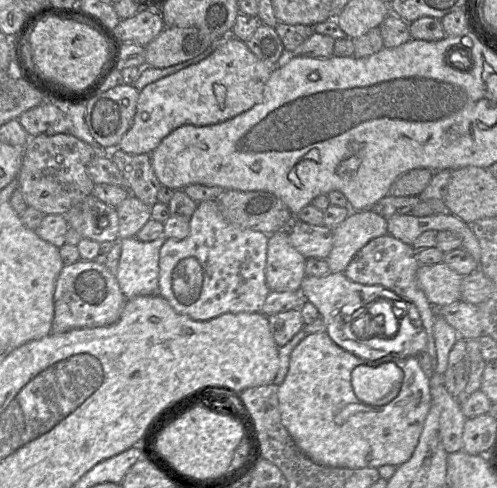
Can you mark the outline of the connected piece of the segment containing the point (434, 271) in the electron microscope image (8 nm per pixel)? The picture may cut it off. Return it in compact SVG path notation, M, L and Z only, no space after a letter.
M442 262L420 265L417 270L417 283L432 306L460 301L462 277Z

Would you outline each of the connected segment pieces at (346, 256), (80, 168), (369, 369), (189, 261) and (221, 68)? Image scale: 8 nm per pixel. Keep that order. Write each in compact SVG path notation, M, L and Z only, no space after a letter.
M351 211L333 230L333 247L325 259L330 272L344 273L360 249L371 240L386 235L387 232L387 218L376 211Z
M71 134L31 136L24 146L23 164L18 174L18 188L28 206L44 214L65 215L73 206L92 195L95 183L89 177L87 167L96 155L91 145Z
M327 332L307 334L306 337L294 348L290 355L290 364L287 375L278 387L278 399L282 423L297 447L307 457L316 464L322 466L350 469L379 468L383 465L400 466L408 461L418 444L425 419L432 404L430 378L423 372L415 356L382 357L377 360L363 359L339 347L329 337Z
M205 200L197 202L197 208L190 218L190 233L184 239L168 238L162 245L159 253L159 294L164 297L178 313L186 315L197 321L207 321L225 313L256 313L261 312L265 300L270 293L266 283L266 262L269 235L260 231L239 228L228 223L221 215L218 200Z
M230 35L208 57L174 74L146 85L137 100L133 123L118 147L130 154L151 154L173 130L183 125L207 126L231 119L261 102L266 82L273 68L255 56L244 41Z

